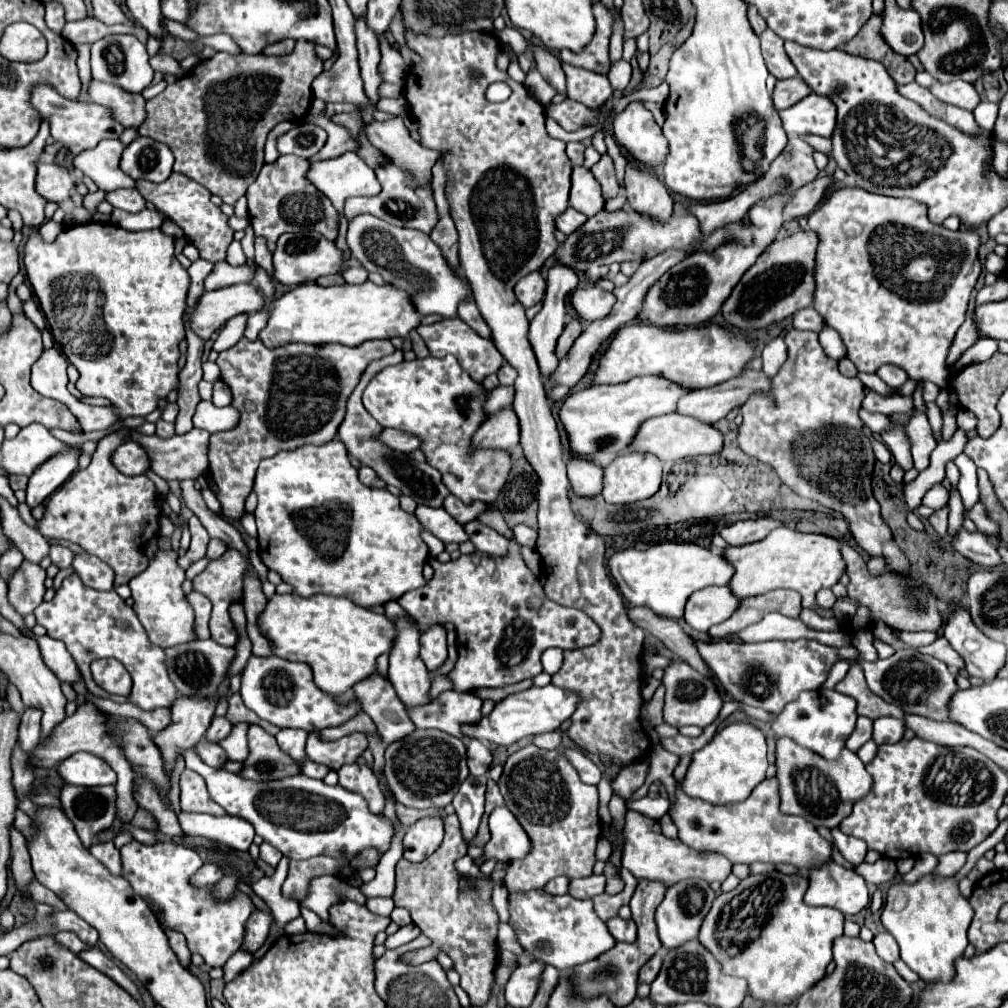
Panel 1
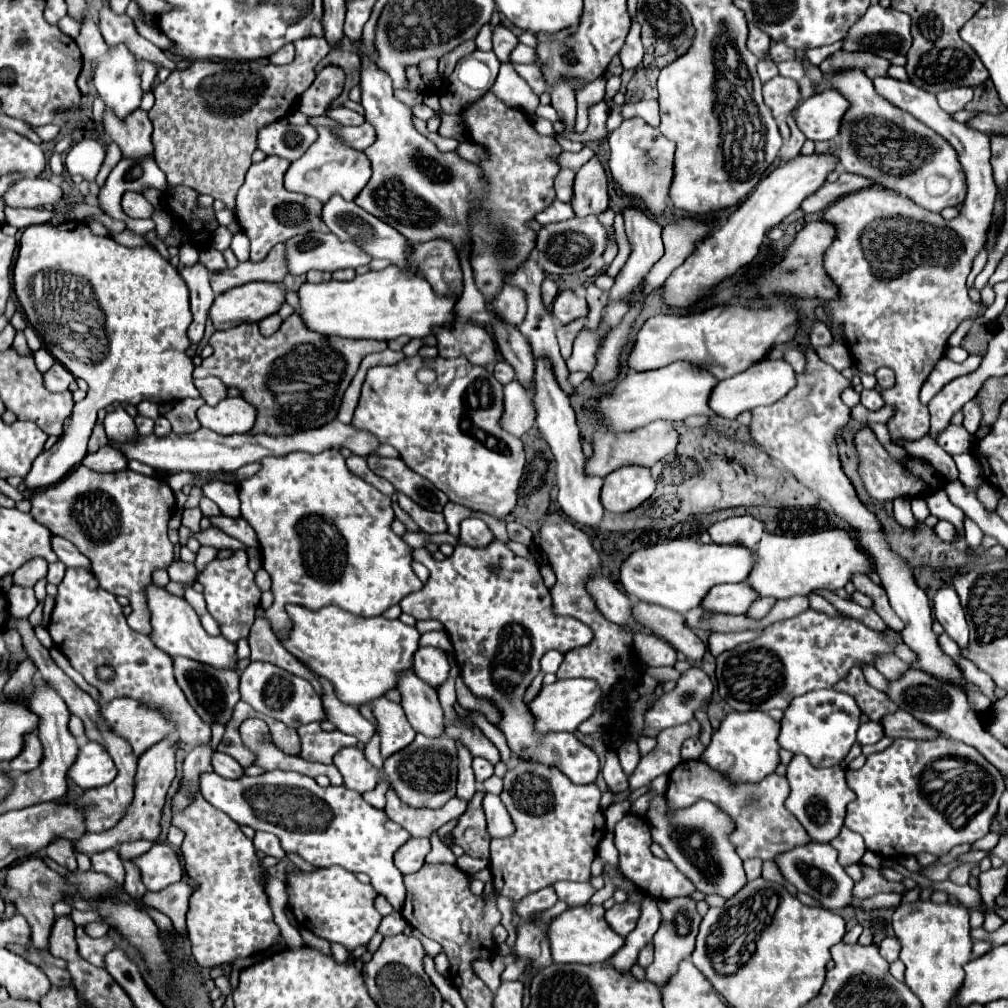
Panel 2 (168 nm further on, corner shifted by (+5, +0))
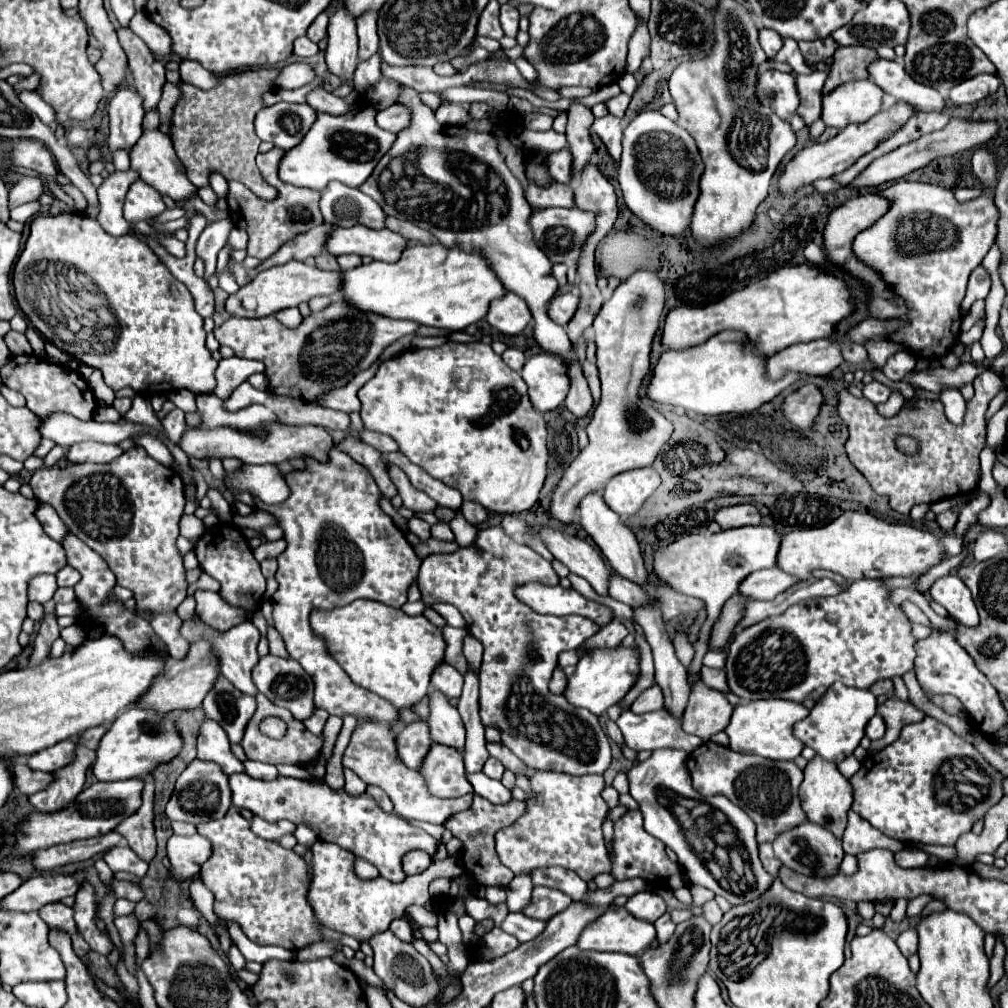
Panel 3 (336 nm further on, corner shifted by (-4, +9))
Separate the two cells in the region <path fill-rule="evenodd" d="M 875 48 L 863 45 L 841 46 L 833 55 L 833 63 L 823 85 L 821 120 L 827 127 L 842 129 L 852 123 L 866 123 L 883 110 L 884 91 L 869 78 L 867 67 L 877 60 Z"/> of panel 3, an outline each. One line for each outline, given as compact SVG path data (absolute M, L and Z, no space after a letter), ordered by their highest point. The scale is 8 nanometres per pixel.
M863 45L841 46L833 55L833 63L823 85L823 94L830 93L848 81L858 81L869 78L867 67L877 60L875 48Z
M870 78L848 81L823 96L821 120L827 127L838 130L852 123L866 123L883 110L883 103L884 91L880 89L878 84L874 84Z

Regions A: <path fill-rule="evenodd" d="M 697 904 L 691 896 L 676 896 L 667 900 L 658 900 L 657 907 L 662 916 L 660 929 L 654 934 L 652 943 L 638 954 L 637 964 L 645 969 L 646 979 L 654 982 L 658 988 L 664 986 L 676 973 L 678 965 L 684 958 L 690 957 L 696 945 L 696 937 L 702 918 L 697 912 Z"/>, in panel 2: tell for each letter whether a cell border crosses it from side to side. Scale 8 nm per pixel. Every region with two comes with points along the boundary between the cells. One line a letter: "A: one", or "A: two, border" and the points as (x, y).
A: two, border (652, 943), (653, 960), (645, 969)

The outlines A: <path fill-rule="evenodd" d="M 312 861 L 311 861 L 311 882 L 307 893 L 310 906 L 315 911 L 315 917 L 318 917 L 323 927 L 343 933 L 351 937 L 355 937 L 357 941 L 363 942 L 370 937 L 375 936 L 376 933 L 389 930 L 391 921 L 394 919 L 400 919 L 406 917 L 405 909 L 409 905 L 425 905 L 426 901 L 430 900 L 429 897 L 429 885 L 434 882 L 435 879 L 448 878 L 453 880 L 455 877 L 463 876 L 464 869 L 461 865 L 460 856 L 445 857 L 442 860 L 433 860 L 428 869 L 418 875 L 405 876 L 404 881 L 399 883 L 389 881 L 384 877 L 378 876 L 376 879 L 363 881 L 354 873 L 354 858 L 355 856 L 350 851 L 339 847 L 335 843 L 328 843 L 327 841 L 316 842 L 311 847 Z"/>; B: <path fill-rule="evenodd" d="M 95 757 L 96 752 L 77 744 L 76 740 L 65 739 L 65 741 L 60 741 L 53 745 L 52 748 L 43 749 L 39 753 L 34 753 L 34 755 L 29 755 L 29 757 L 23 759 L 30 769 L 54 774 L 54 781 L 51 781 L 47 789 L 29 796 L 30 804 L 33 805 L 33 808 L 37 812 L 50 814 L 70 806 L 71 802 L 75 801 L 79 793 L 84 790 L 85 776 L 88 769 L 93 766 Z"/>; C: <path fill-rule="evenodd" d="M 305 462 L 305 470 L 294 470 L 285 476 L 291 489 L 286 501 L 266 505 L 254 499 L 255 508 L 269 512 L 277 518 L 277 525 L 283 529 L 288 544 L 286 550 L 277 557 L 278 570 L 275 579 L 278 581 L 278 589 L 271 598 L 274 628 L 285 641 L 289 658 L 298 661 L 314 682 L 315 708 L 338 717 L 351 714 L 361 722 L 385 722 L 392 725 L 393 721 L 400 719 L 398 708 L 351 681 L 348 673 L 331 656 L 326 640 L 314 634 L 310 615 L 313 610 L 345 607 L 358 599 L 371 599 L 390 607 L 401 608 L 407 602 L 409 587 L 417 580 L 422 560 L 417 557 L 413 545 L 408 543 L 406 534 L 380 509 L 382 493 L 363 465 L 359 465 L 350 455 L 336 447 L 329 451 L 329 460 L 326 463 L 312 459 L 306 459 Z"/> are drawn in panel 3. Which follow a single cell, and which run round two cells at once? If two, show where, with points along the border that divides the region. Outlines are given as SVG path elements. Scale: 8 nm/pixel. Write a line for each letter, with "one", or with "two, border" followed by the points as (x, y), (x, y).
A: one
B: two, border (77, 744), (73, 760), (52, 772)
C: one

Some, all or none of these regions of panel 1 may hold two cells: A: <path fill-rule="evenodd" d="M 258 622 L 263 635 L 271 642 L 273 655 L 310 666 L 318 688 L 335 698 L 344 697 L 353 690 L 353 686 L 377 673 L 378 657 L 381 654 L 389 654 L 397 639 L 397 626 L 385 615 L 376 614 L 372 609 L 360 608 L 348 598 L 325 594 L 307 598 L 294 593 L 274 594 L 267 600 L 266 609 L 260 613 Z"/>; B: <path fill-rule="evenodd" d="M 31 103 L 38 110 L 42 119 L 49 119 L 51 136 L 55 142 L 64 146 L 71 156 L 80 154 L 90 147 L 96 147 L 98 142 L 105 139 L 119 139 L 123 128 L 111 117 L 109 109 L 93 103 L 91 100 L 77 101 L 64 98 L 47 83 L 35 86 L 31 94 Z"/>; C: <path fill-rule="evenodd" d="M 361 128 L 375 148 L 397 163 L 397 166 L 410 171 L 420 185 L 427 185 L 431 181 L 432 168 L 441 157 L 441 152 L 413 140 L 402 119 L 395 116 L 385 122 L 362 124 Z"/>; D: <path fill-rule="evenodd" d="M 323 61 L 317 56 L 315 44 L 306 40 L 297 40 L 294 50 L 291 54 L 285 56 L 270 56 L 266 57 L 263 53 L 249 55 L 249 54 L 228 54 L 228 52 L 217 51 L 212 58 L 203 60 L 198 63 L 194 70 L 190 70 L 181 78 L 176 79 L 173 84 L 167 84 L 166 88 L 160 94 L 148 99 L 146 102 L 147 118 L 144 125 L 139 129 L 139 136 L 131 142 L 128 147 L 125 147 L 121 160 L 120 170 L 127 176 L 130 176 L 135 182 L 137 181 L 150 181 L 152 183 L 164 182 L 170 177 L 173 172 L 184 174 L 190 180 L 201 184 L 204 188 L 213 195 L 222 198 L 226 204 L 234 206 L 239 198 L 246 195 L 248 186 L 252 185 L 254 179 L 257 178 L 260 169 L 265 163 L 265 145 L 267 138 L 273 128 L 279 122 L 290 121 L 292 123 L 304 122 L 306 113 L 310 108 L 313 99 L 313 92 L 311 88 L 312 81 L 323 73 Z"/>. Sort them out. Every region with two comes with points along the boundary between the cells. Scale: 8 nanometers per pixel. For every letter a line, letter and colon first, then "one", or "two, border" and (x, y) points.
A: one
B: one
C: one
D: two, border (139, 135), (161, 141), (170, 150), (174, 159), (173, 170)

